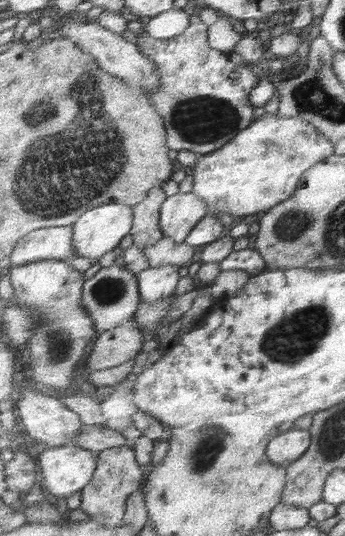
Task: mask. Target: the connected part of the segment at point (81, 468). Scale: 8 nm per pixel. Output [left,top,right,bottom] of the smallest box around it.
[40,445,98,497]

